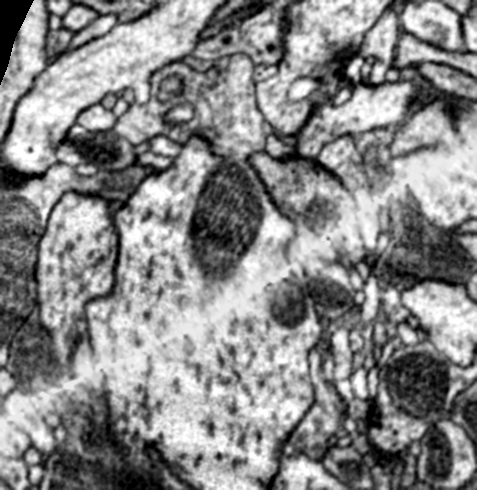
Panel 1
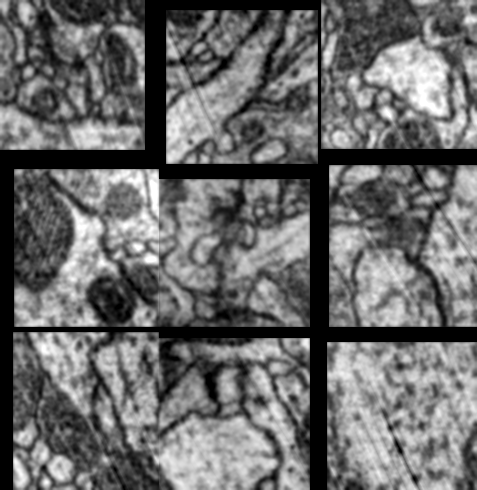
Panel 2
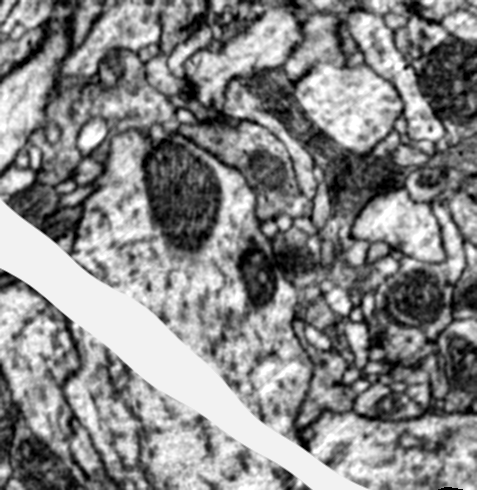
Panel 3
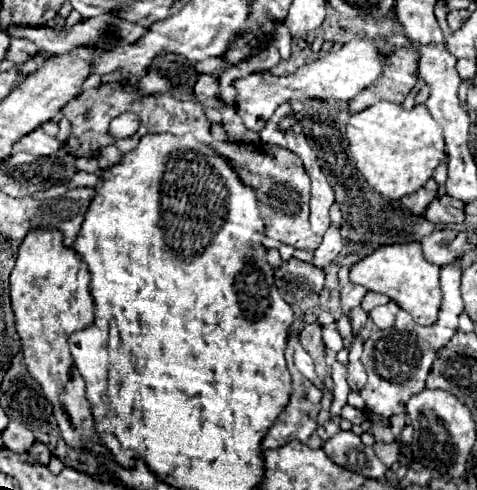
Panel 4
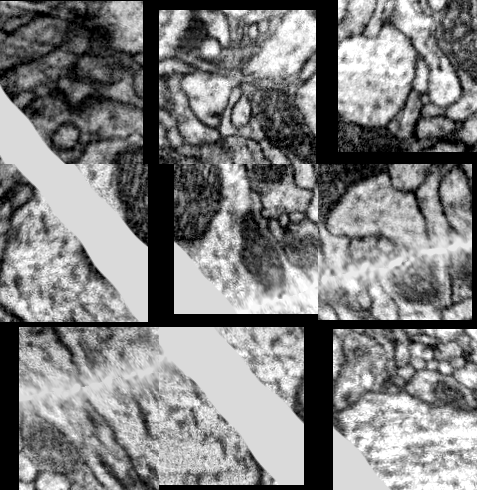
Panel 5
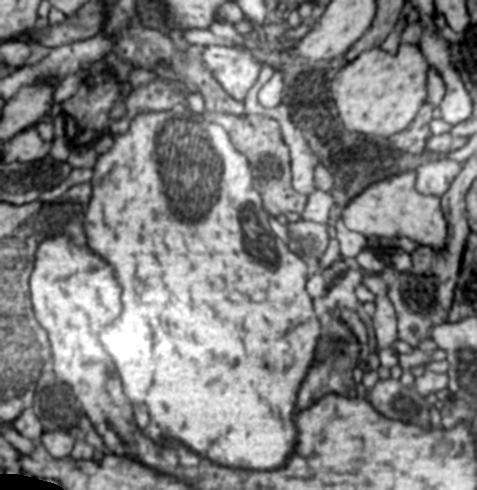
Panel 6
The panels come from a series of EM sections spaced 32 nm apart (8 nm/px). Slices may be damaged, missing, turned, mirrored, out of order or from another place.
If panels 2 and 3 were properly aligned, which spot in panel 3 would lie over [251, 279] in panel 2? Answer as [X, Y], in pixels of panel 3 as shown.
[227, 87]

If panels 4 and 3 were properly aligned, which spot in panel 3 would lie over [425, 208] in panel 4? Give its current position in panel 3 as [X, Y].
[396, 154]

